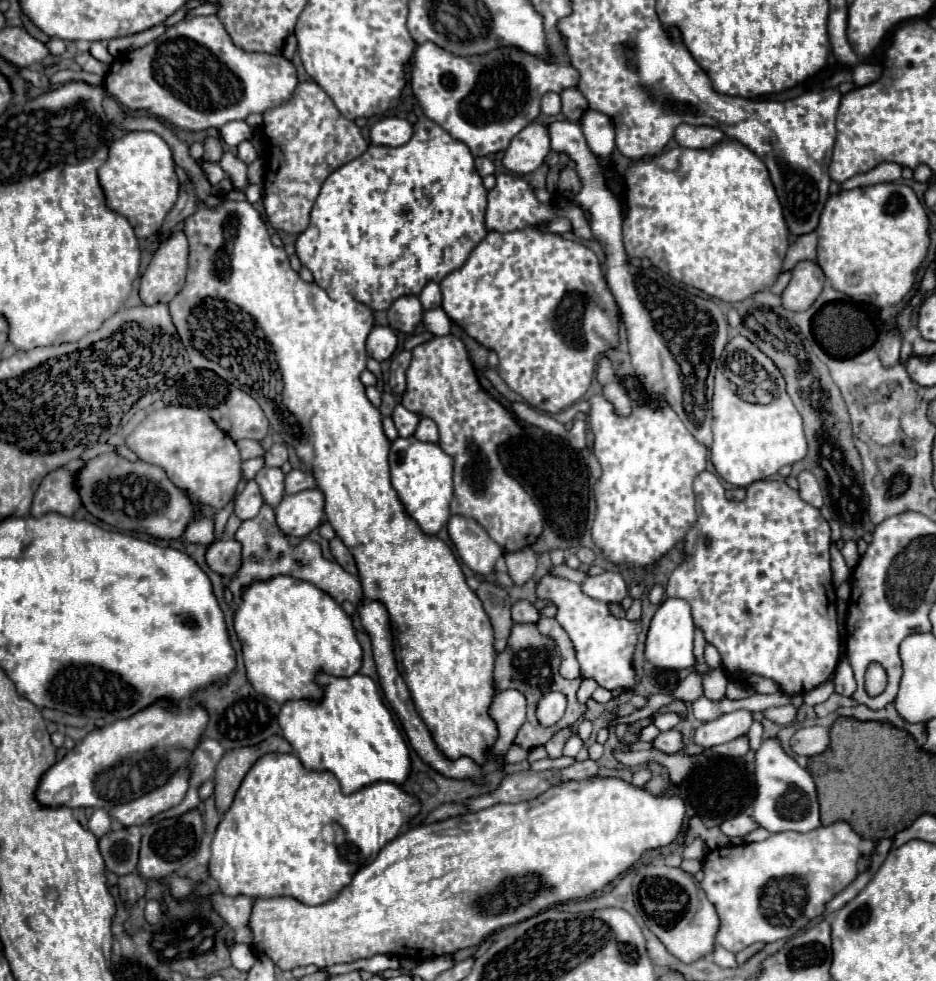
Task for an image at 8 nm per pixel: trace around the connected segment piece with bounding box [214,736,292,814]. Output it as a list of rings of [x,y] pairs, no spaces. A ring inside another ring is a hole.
[[[272,736],[258,746],[234,748],[224,754],[224,758],[216,766],[216,776],[214,776],[214,800],[216,800],[216,810],[220,814],[224,814],[230,808],[234,794],[240,788],[252,764],[268,752],[292,752],[292,746],[284,738]]]

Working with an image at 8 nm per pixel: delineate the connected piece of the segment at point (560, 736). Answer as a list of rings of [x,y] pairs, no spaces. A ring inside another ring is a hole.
[[[570,726],[558,730],[558,734],[554,734],[554,738],[550,738],[550,742],[544,744],[548,756],[550,756],[550,758],[562,756],[562,748],[564,748],[564,744],[566,744],[566,740],[568,740],[570,736],[572,736],[572,728],[570,728]]]

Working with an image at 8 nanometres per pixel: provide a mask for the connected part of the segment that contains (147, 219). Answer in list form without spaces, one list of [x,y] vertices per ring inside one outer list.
[[[128,132],[108,148],[106,162],[98,168],[98,180],[106,196],[106,206],[122,214],[138,238],[148,238],[160,230],[164,216],[178,198],[178,176],[170,146],[154,132]]]

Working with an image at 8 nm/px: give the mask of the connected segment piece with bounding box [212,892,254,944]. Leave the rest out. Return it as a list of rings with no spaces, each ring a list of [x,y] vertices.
[[[214,894],[212,896],[214,908],[216,912],[232,926],[234,934],[236,934],[236,942],[244,942],[244,944],[252,944],[252,930],[248,926],[250,920],[250,910],[254,906],[254,898],[248,896],[224,896],[224,894]]]

